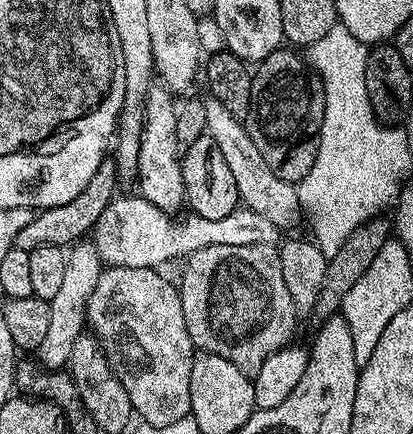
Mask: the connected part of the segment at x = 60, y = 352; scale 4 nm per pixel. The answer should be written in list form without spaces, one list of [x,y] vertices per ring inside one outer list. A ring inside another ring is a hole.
[[[91,244],[73,245],[67,251],[67,255],[66,273],[62,276],[62,285],[59,286],[58,293],[50,302],[50,325],[38,351],[38,361],[47,371],[64,370],[69,365],[74,342],[85,333],[90,292],[94,292],[94,284],[98,282],[102,269],[96,247]]]

